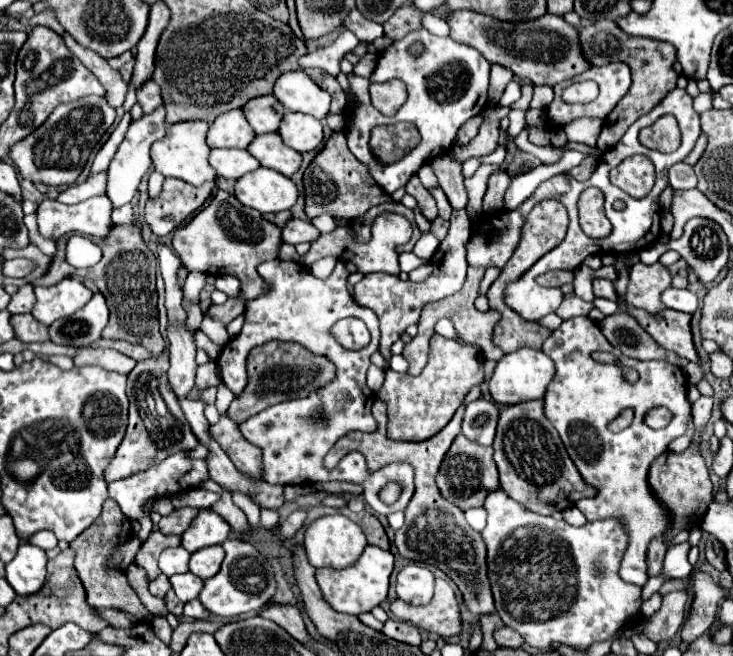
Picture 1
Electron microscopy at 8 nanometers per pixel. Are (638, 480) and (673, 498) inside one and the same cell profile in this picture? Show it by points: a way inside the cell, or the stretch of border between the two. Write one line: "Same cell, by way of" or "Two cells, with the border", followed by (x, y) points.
Two cells, with the border (672, 526), (672, 512), (669, 512), (669, 509), (665, 508), (663, 502), (655, 496), (648, 481), (650, 467), (657, 459)

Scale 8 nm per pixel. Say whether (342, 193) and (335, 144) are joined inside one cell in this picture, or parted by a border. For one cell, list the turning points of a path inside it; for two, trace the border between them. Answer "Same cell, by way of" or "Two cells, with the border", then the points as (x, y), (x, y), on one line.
Same cell, by way of (334, 168)

